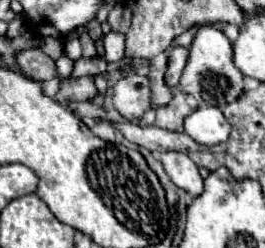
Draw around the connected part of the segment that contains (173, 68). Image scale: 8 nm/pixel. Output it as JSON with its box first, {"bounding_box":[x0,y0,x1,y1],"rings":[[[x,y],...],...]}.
{"bounding_box":[165,47,189,87],"rings":[[[173,47],[169,51],[169,65],[167,65],[167,73],[165,73],[165,83],[169,87],[175,87],[179,83],[179,77],[187,63],[187,55],[189,55],[189,51],[185,47]]]}

